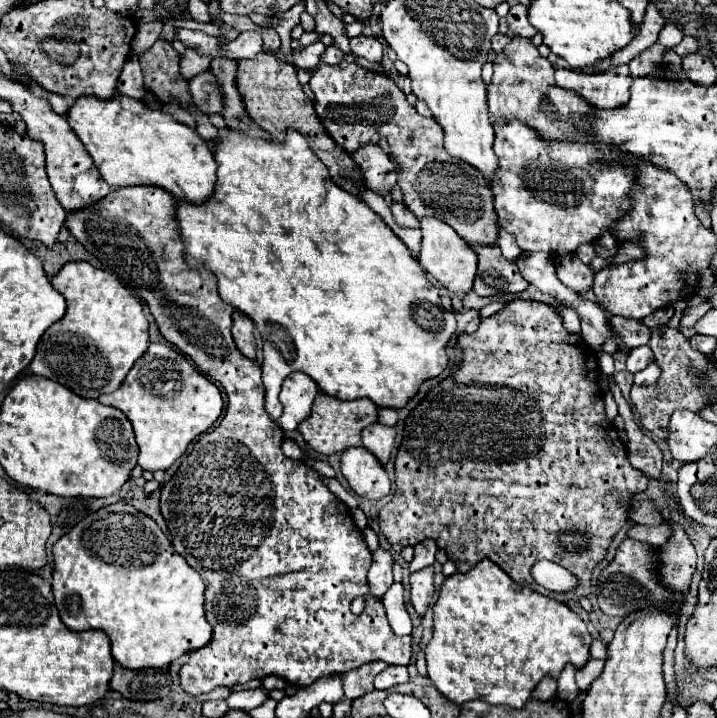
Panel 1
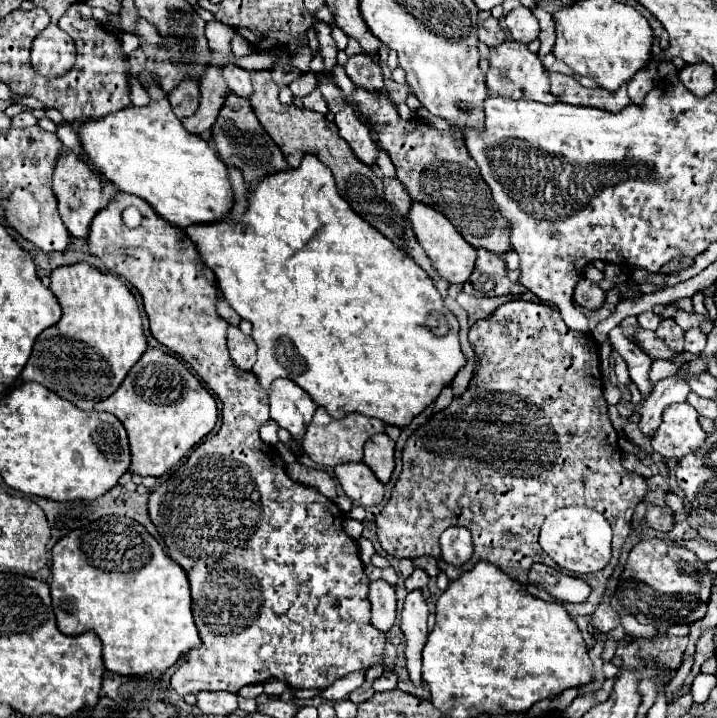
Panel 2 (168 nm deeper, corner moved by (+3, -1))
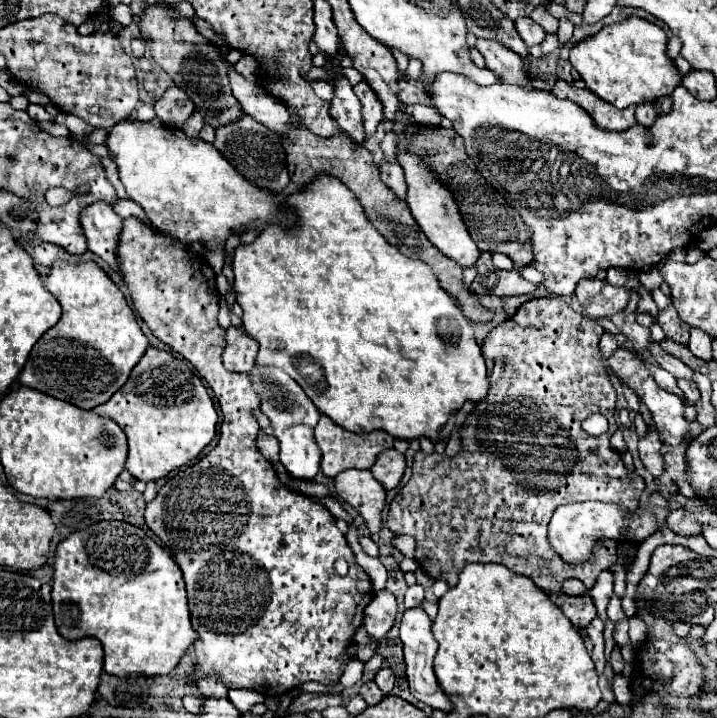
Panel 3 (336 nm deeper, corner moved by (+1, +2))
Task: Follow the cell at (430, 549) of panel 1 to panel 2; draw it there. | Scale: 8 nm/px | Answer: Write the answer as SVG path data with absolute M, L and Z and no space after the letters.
M416 567L416 569L414 569L414 573L406 579L406 589L408 589L408 591L412 591L412 589L416 589L416 587L426 587L426 585L428 585L428 581L430 581L428 573L426 573L422 567Z

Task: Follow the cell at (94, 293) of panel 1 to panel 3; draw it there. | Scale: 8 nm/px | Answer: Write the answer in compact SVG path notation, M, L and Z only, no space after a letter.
M54 262L46 278L46 290L60 302L62 318L32 348L18 380L22 386L92 410L108 402L126 384L132 366L144 356L148 338L138 326L136 314L120 288L96 262Z

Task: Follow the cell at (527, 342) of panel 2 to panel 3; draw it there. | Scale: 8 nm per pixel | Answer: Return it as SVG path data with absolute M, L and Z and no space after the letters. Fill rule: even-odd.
M562 296L528 300L510 320L492 328L482 346L490 370L492 400L476 404L468 414L460 430L462 452L456 458L446 458L444 454L416 454L412 478L392 500L386 520L386 526L394 534L408 534L416 540L416 562L432 580L444 580L452 588L458 584L458 576L466 564L498 562L532 578L538 588L548 592L576 628L586 628L596 618L596 606L590 594L584 594L584 598L570 598L560 594L560 586L568 578L578 578L592 590L598 574L616 564L618 544L606 540L602 550L594 552L596 558L572 566L552 550L548 542L548 522L558 506L584 500L616 502L634 510L644 492L644 480L638 474L630 474L622 456L610 448L610 436L618 430L614 422L616 392L598 350L602 334L604 328L596 320L574 312ZM594 412L604 414L610 422L610 430L600 438L582 430L582 420Z

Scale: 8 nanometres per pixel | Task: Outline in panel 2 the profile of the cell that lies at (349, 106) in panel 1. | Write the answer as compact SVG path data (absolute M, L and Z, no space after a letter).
M356 85L344 101L370 127L372 139L390 155L396 177L412 201L420 201L442 213L472 247L484 247L496 255L510 249L508 225L504 217L500 217L478 165L468 155L462 133L456 133L456 129L440 131L418 119L402 119L386 91L368 91Z

